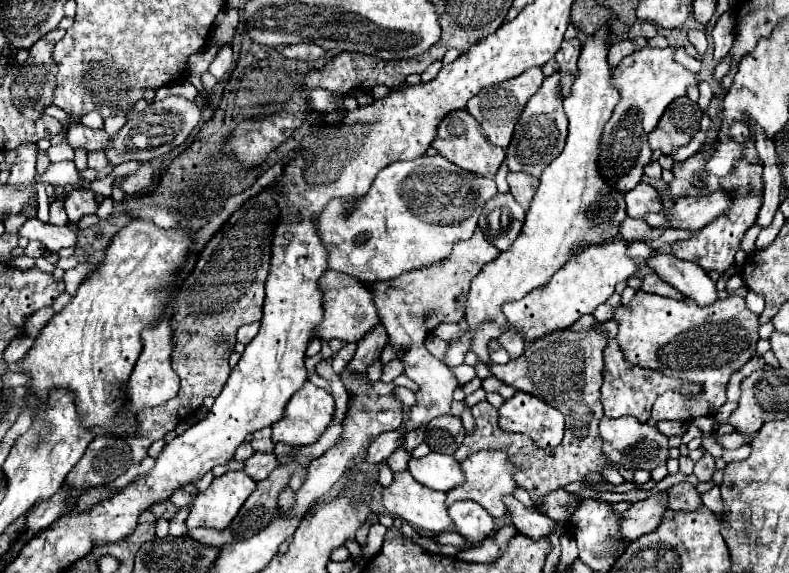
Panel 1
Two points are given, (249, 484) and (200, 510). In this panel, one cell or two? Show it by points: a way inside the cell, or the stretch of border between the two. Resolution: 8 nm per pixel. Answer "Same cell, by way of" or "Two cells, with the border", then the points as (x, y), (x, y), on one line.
Same cell, by way of (227, 490)

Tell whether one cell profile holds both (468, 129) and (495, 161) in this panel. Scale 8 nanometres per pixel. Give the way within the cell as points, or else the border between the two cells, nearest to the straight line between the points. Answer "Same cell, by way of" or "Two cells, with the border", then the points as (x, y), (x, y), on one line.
Same cell, by way of (483, 145)

